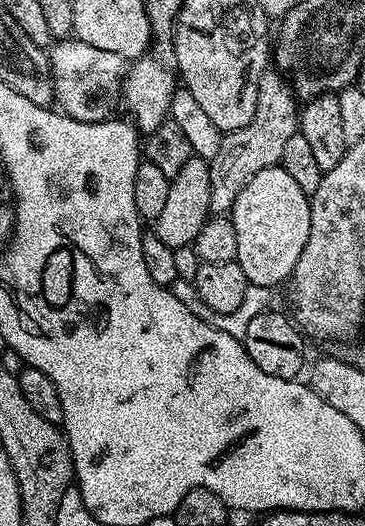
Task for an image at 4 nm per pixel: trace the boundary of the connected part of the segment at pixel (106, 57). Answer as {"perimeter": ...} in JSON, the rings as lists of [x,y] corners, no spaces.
{"perimeter":[[[59,40],[50,47],[51,83],[55,93],[53,102],[62,113],[67,114],[73,120],[82,122],[106,122],[112,117],[111,109],[115,102],[120,101],[123,89],[123,76],[125,73],[125,59],[117,52],[107,52],[104,49],[93,48],[78,40]]]}

